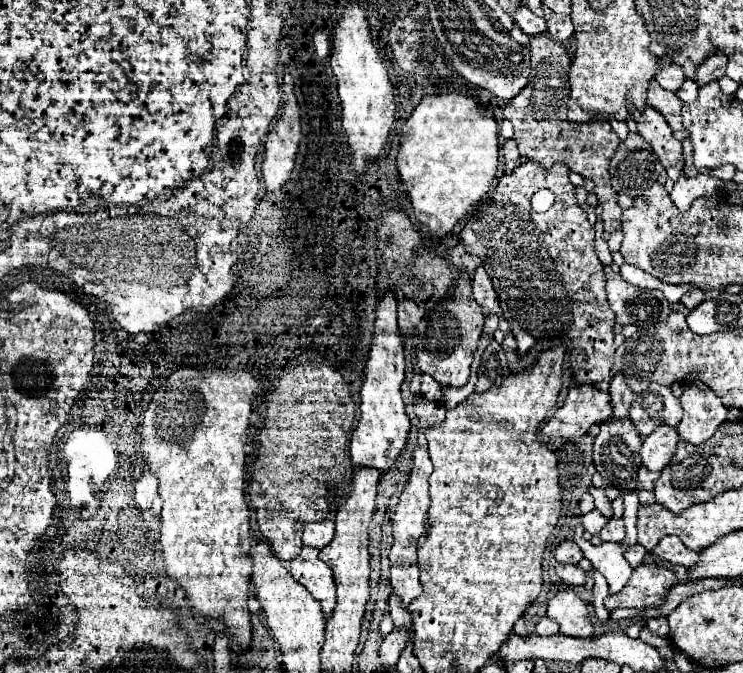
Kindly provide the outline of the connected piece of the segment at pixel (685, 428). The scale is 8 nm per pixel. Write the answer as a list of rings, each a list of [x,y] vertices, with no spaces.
[[[690,382],[680,396],[684,416],[676,426],[680,438],[690,444],[702,444],[726,420],[726,408],[720,398],[702,382]]]

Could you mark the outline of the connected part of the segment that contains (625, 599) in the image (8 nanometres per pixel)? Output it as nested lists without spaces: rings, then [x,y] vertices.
[[[642,564],[632,570],[630,580],[626,586],[614,594],[608,596],[604,606],[608,610],[616,608],[658,608],[666,596],[668,590],[676,584],[676,572],[664,568],[664,566],[652,566],[652,564]]]

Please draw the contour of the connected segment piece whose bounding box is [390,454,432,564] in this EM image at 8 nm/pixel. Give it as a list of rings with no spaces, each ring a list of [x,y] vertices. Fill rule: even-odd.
[[[418,454],[418,460],[410,472],[410,478],[404,486],[404,492],[398,500],[398,508],[392,516],[394,524],[394,544],[390,550],[390,560],[396,564],[412,564],[416,560],[416,542],[426,530],[426,512],[430,508],[430,496],[428,496],[428,476],[432,472],[432,462],[426,460],[428,454]],[[422,458],[422,460],[420,460]]]

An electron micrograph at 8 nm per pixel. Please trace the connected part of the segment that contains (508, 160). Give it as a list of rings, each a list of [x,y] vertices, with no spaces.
[[[513,139],[507,140],[502,146],[502,153],[505,159],[505,171],[511,173],[519,164],[519,150]]]

